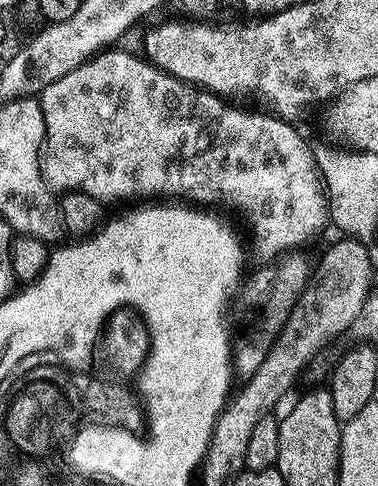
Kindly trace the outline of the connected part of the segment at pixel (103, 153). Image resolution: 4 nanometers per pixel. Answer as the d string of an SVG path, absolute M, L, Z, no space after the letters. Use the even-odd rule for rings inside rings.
M101 50L97 52L95 56L91 59L85 61L84 64L79 65L76 69L70 71L68 74L59 78L56 82L51 82L50 86L46 86L41 94L39 94L38 99L40 105L42 106L42 114L44 115L44 146L40 149L40 173L42 174L42 182L46 182L46 186L53 194L63 194L65 192L85 192L94 197L95 200L101 202L109 202L108 200L128 200L131 196L144 196L140 198L160 198L160 196L165 192L165 197L168 198L188 198L184 196L190 196L191 201L201 202L206 206L216 206L212 204L233 204L236 208L241 208L242 211L248 215L249 220L252 222L252 238L256 242L256 252L261 256L261 261L272 262L277 256L283 256L286 252L291 252L300 246L303 240L308 240L320 227L325 226L328 217L328 200L325 196L325 189L321 183L319 168L315 164L314 154L312 153L312 144L309 141L304 141L304 136L302 133L296 129L297 125L295 123L282 120L279 116L275 114L269 114L267 111L264 112L243 112L240 108L235 108L235 103L229 102L227 99L221 98L216 95L215 92L208 91L207 88L197 88L194 84L188 84L184 80L179 80L176 76L171 76L169 72L164 72L161 68L157 68L155 64L149 62L143 55L137 54L135 56L132 52L114 52L116 50Z

